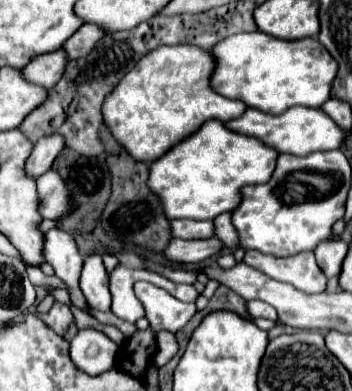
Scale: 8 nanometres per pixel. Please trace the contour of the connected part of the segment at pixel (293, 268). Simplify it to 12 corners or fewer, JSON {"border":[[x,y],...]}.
{"border":[[246,250],[244,262],[306,294],[326,290],[314,252],[272,258]]}

